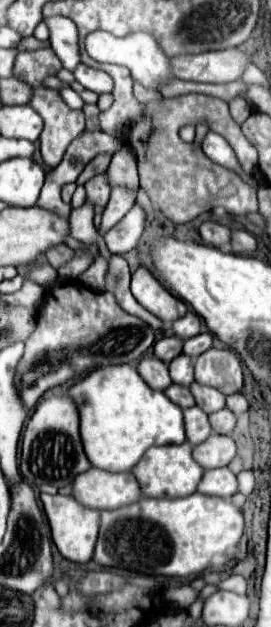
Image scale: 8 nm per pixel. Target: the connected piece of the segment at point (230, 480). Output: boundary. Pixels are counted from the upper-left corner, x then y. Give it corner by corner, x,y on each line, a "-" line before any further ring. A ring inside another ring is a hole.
215,468
215,470
207,470
203,474
203,480
201,480
197,490
201,494
229,498
237,492
237,488
239,488
237,476
229,468

